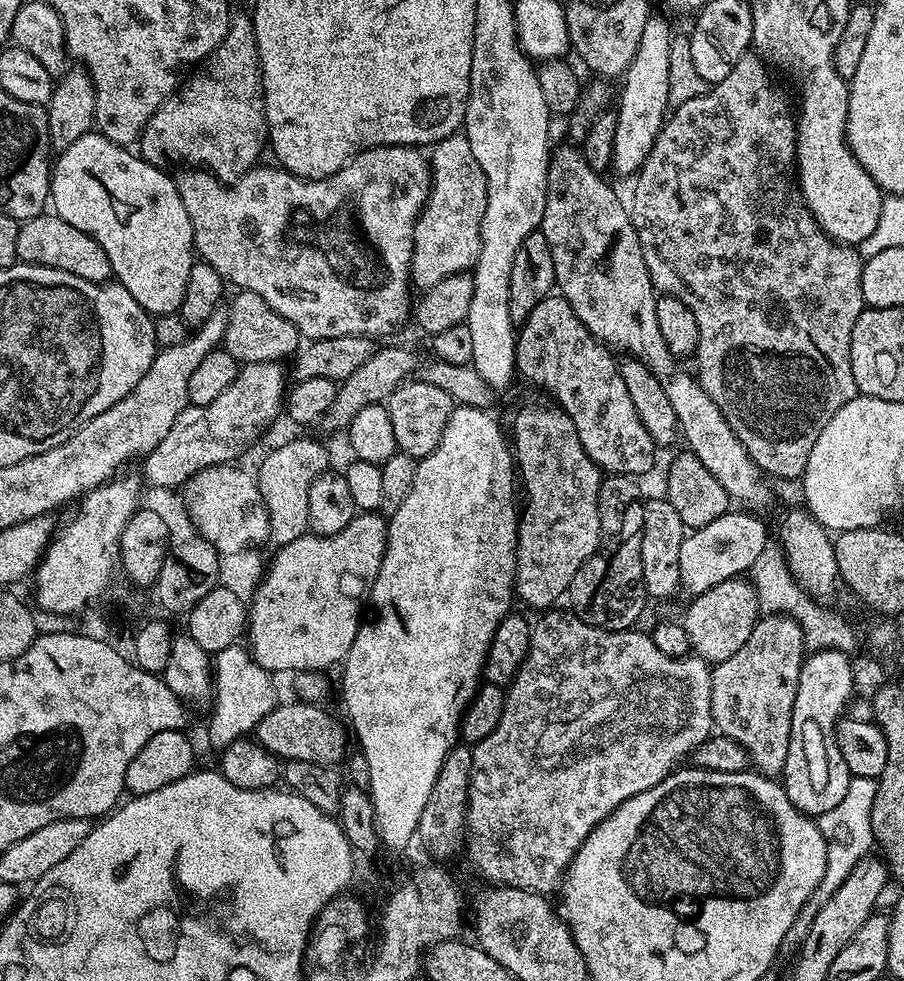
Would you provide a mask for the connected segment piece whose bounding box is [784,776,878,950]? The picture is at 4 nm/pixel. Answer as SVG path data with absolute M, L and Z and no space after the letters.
M853 776L850 790L846 790L846 798L842 798L842 802L838 802L838 806L834 806L834 810L826 810L818 817L820 833L826 842L826 874L822 874L822 882L818 882L814 894L806 902L806 906L802 906L798 918L790 926L784 939L785 949L799 949L800 945L804 943L818 910L832 897L834 890L838 890L838 886L842 886L842 882L846 882L846 878L850 876L850 870L854 870L854 866L873 851L874 841L870 814L874 810L874 798L877 794L876 780Z

